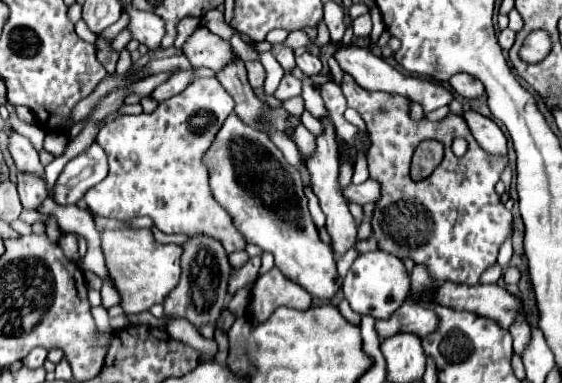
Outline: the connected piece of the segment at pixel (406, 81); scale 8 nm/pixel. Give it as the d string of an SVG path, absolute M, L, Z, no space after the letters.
M348 46L348 48L340 48L336 50L334 58L338 60L340 68L344 72L348 72L362 88L372 90L372 92L390 92L390 94L400 94L404 98L408 98L410 102L416 102L422 106L424 112L432 112L440 106L448 106L454 100L454 94L450 90L446 90L442 84L436 82L428 82L422 78L414 78L414 76L406 76L402 72L398 72L396 68L392 68L384 58L374 56L372 52L358 48L358 46Z

